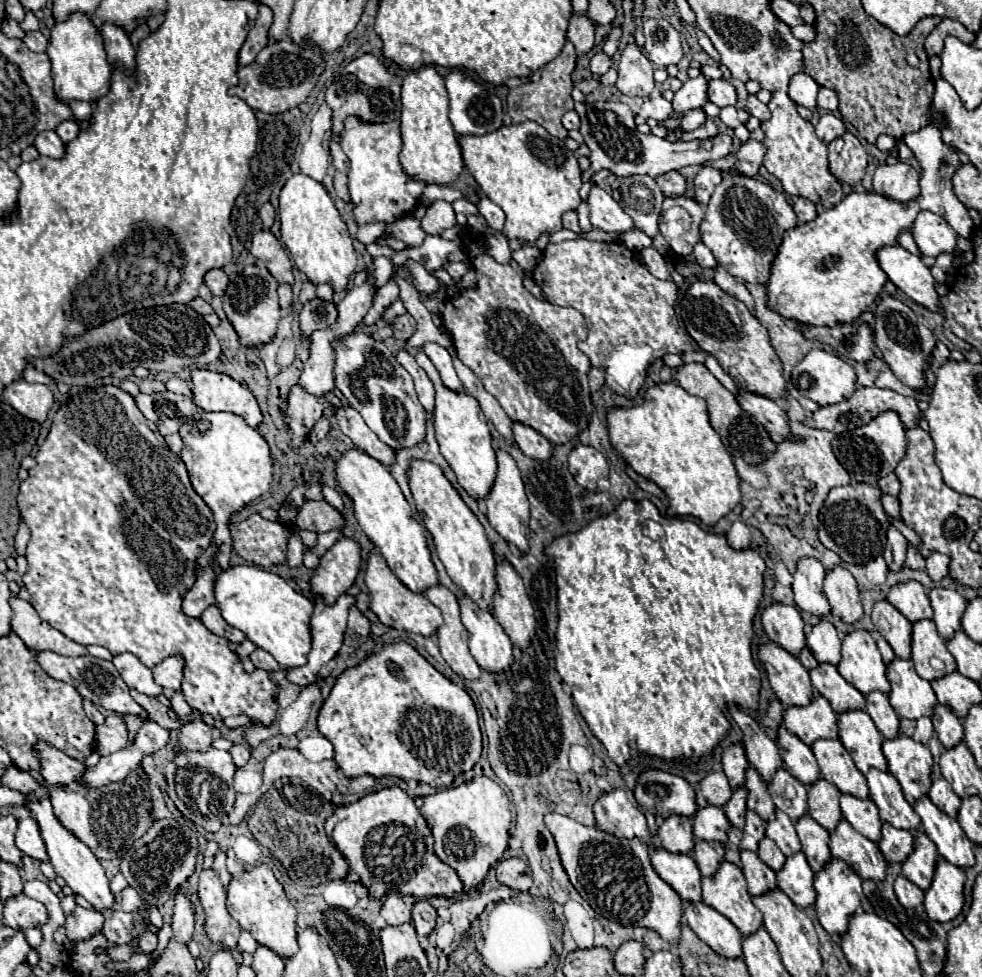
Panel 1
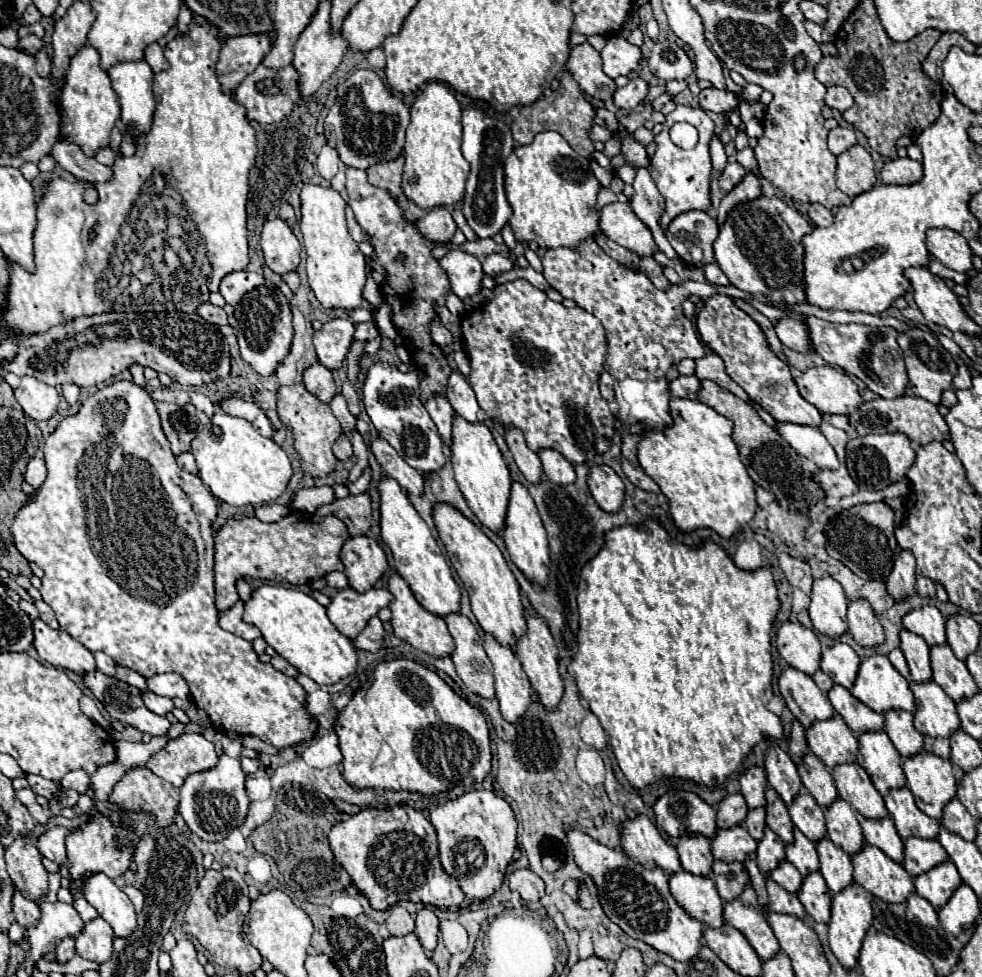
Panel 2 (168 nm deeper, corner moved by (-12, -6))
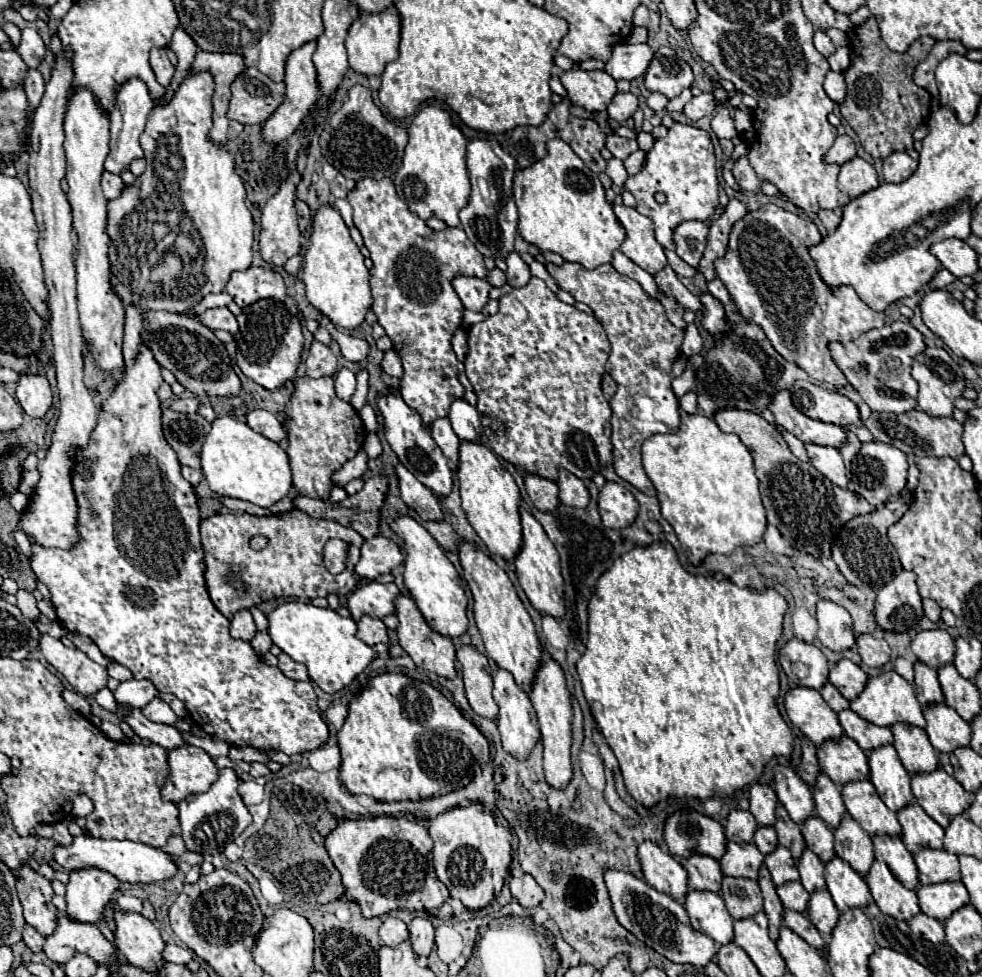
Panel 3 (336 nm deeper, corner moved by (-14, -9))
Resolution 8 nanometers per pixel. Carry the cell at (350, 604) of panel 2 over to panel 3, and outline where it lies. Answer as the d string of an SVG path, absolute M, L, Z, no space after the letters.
M370 581L350 593L348 611L356 623L362 615L370 615L372 619L384 619L386 615L394 613L394 599L398 593L400 591L394 583Z

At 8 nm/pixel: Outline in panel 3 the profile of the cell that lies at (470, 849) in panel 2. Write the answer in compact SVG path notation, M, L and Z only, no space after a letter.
M470 803L466 807L454 807L446 813L440 813L438 817L430 819L430 837L434 841L434 867L438 879L448 887L450 895L460 899L466 909L478 911L494 901L494 897L500 893L504 879L508 875L508 867L512 861L512 833L508 827L498 823L492 815L492 811L482 803Z

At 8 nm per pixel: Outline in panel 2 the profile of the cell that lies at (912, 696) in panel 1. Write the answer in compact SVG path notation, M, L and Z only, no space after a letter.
M932 680L910 684L916 698L914 726L920 734L932 738L950 738L960 728L954 700Z

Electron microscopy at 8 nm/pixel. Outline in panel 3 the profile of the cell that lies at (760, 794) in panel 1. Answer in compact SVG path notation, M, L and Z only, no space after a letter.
M780 803L776 805L776 823L774 823L774 829L778 833L778 841L782 845L786 845L786 849L790 849L790 853L792 853L794 859L798 859L798 853L802 853L802 849L804 849L802 833L800 833L800 827L788 817L786 809Z

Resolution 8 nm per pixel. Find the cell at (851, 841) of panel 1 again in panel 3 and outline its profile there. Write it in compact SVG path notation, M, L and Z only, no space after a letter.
M874 861L864 879L882 913L910 921L910 917L914 917L914 913L920 911L916 891L904 887L892 875L892 871L884 861Z

